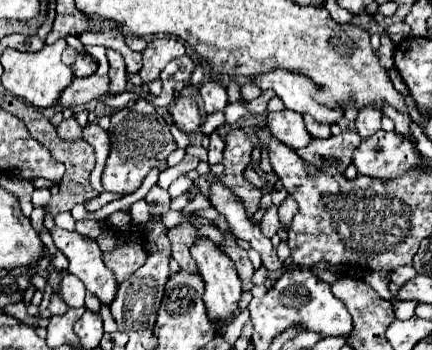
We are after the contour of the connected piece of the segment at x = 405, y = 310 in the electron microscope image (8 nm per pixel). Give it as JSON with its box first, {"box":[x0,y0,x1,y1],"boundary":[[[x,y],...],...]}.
{"box":[394,301,416,319],"boundary":[[[398,301],[398,303],[394,305],[394,309],[396,309],[396,317],[400,317],[400,319],[408,319],[410,315],[414,315],[414,307],[416,307],[416,301],[408,301],[408,303]]]}

